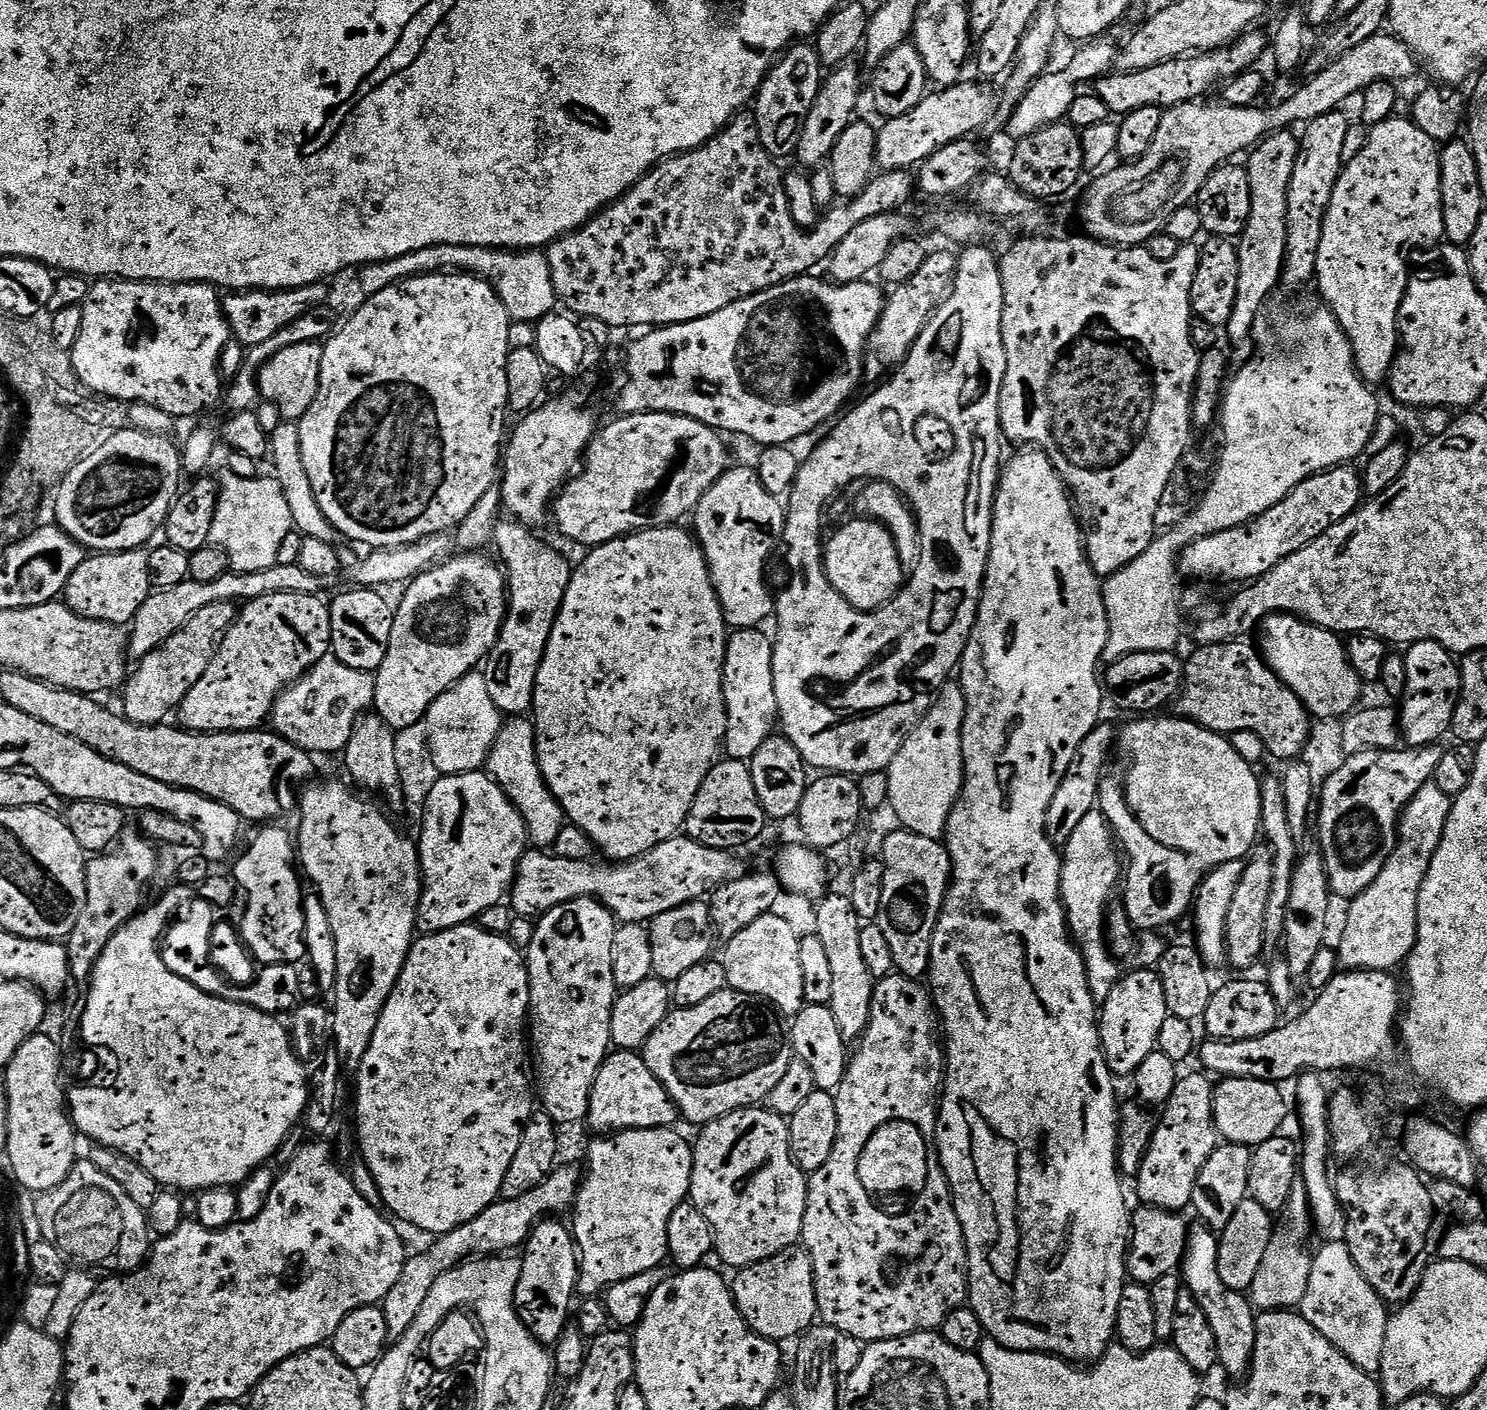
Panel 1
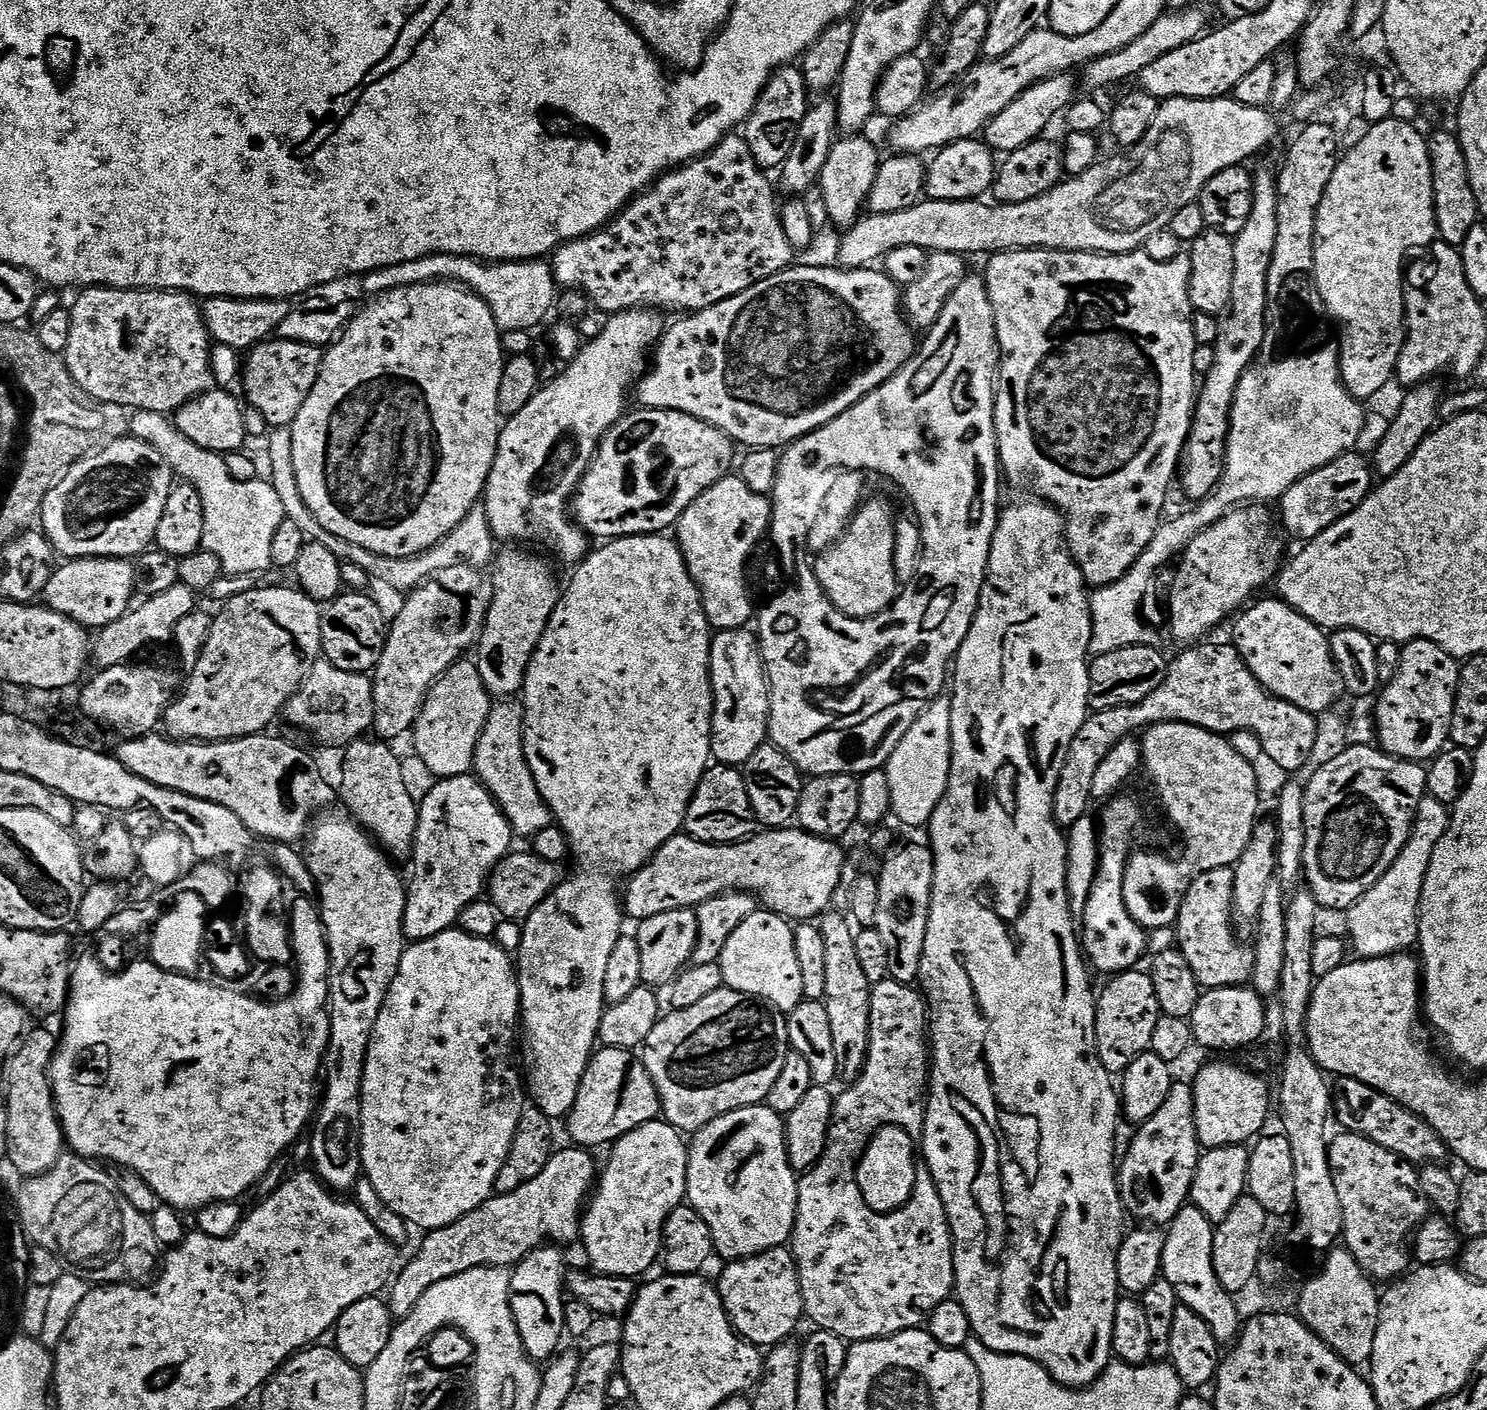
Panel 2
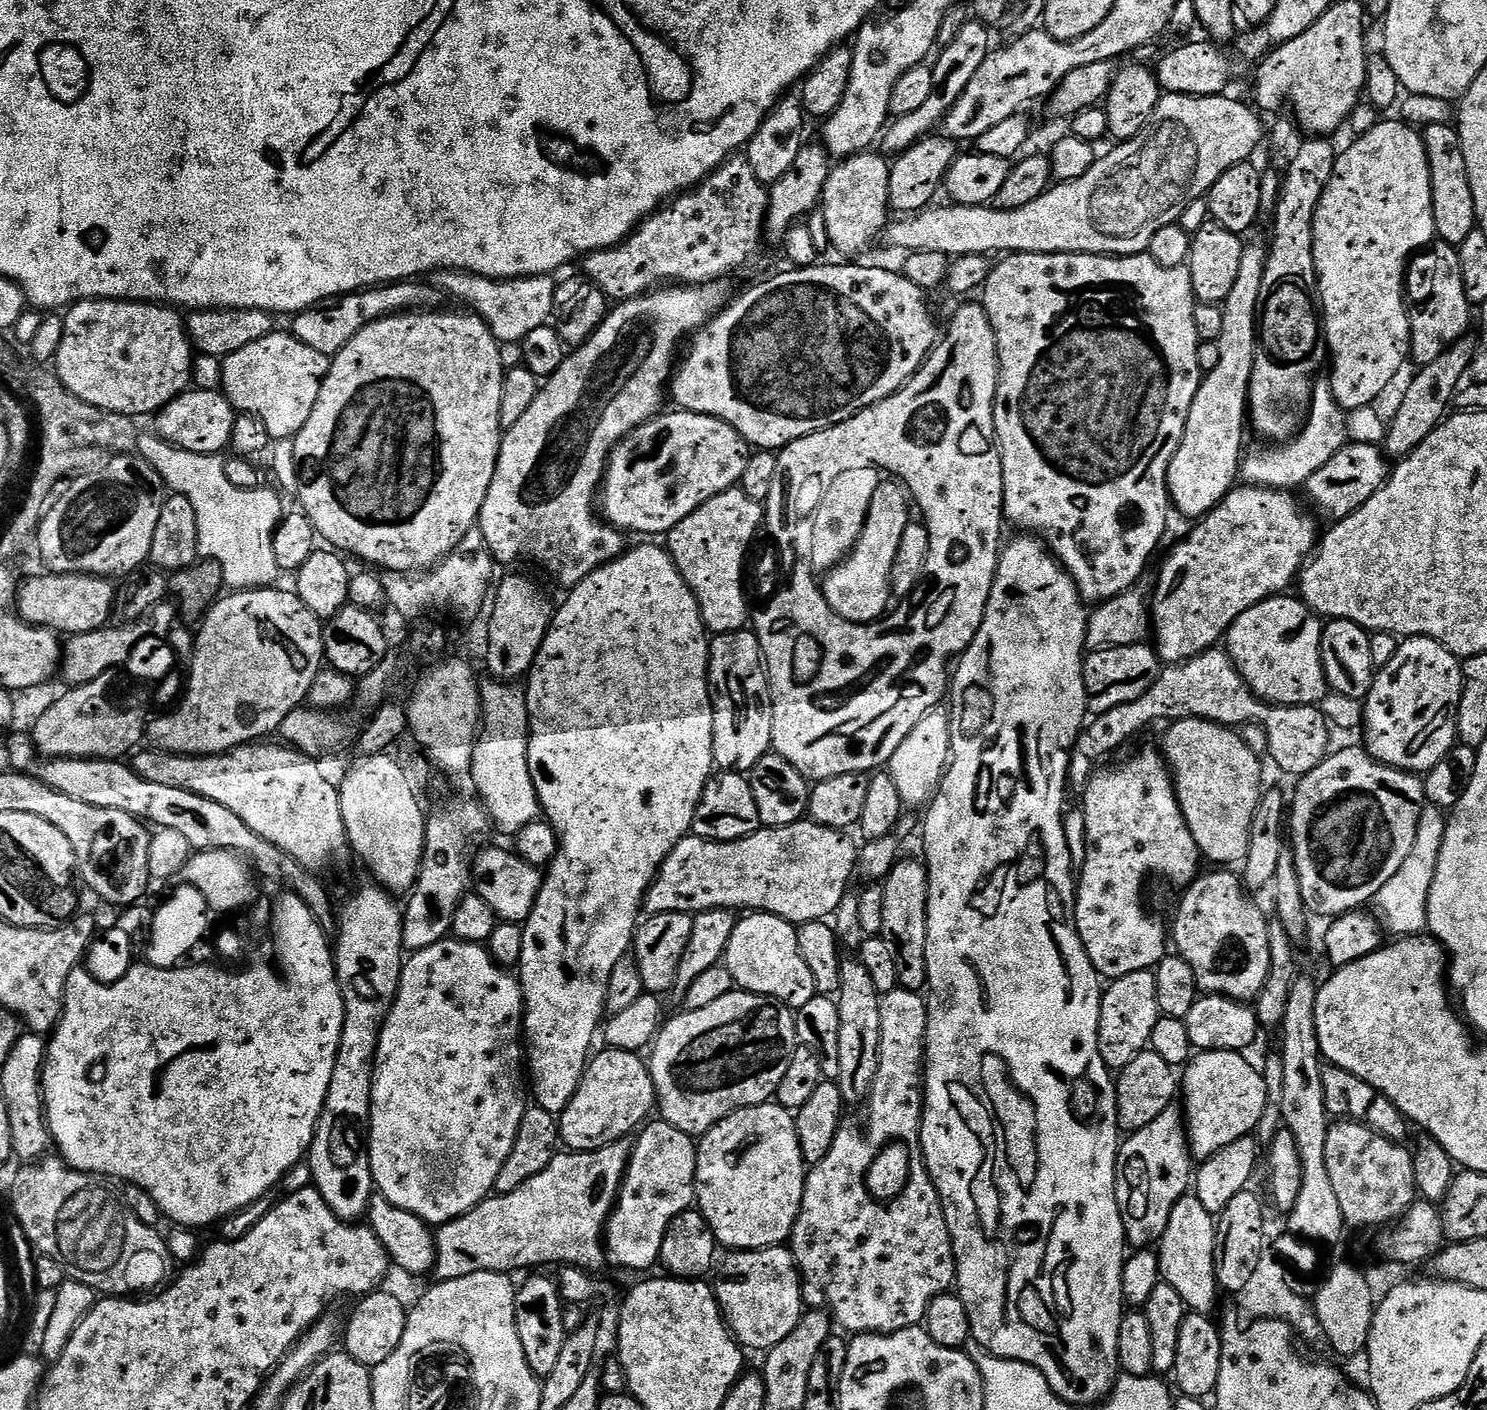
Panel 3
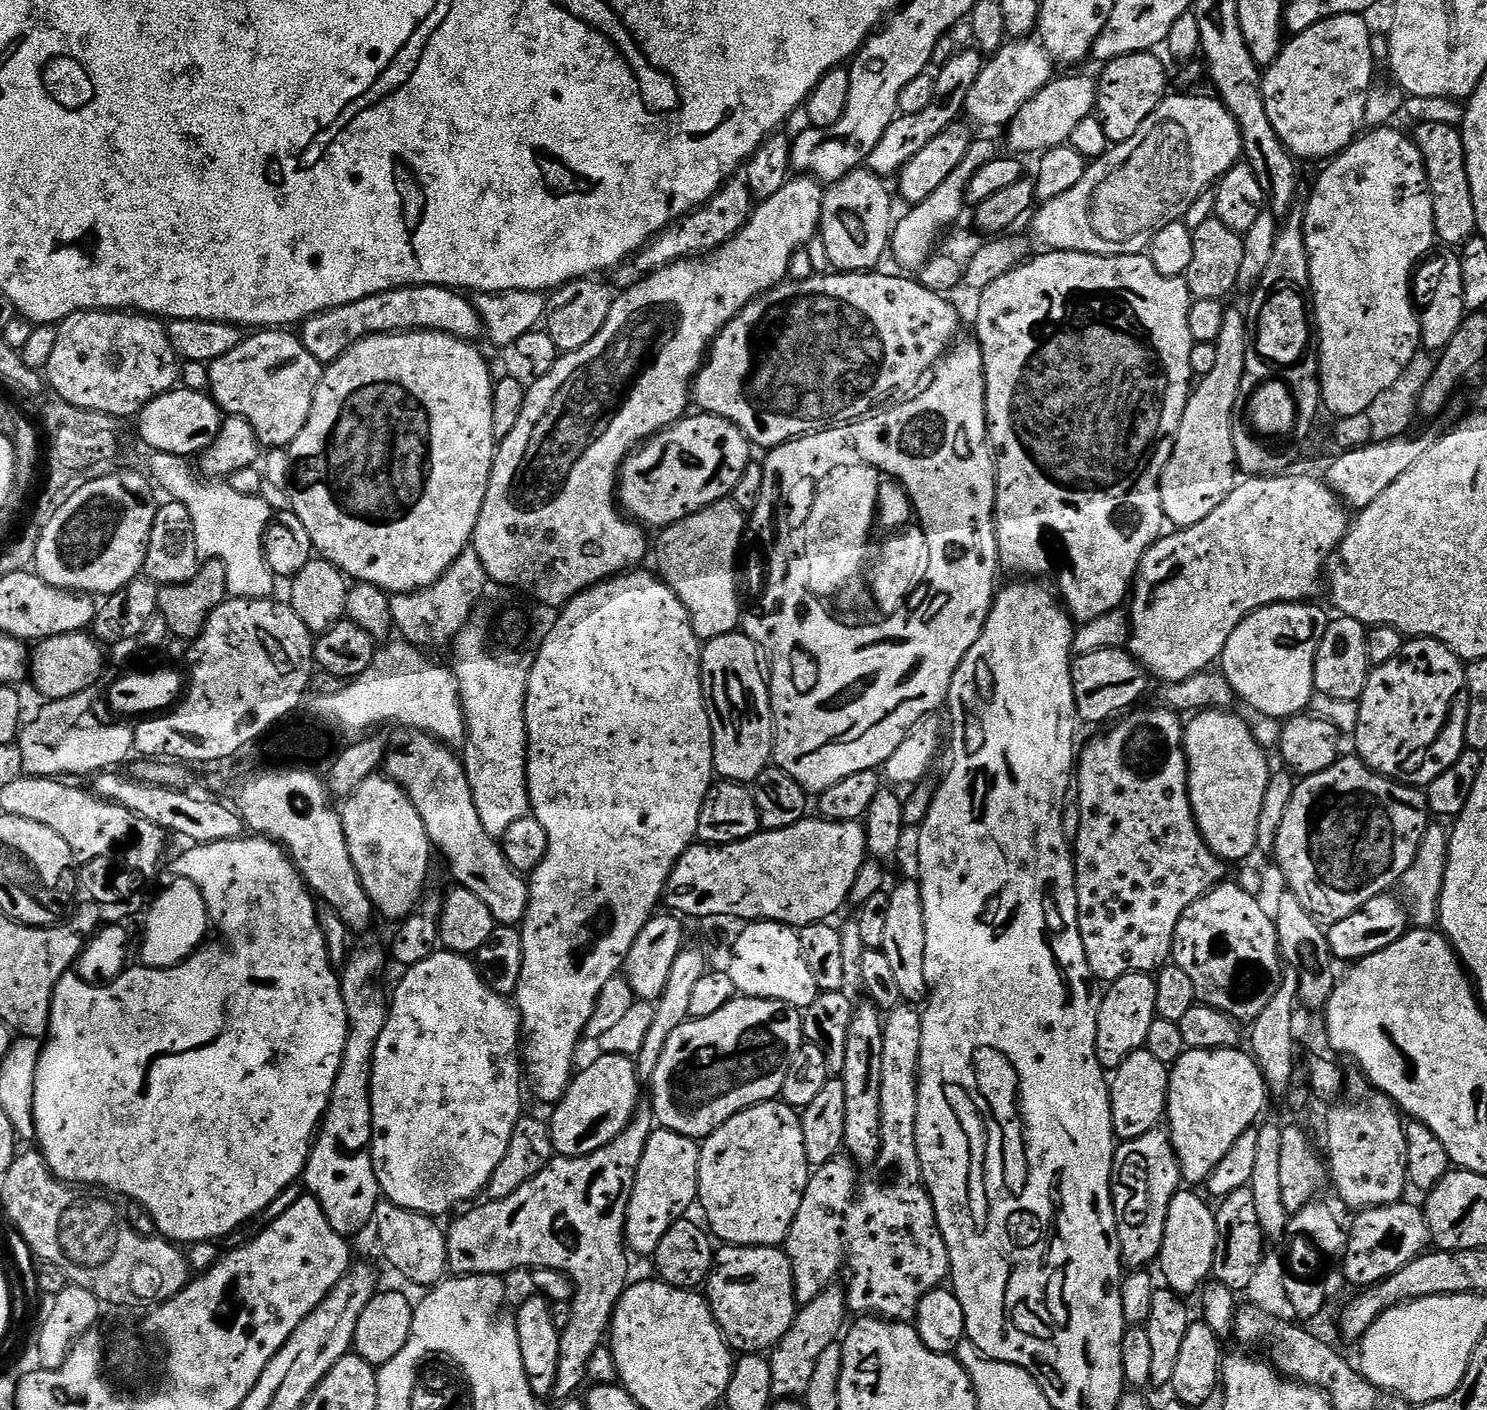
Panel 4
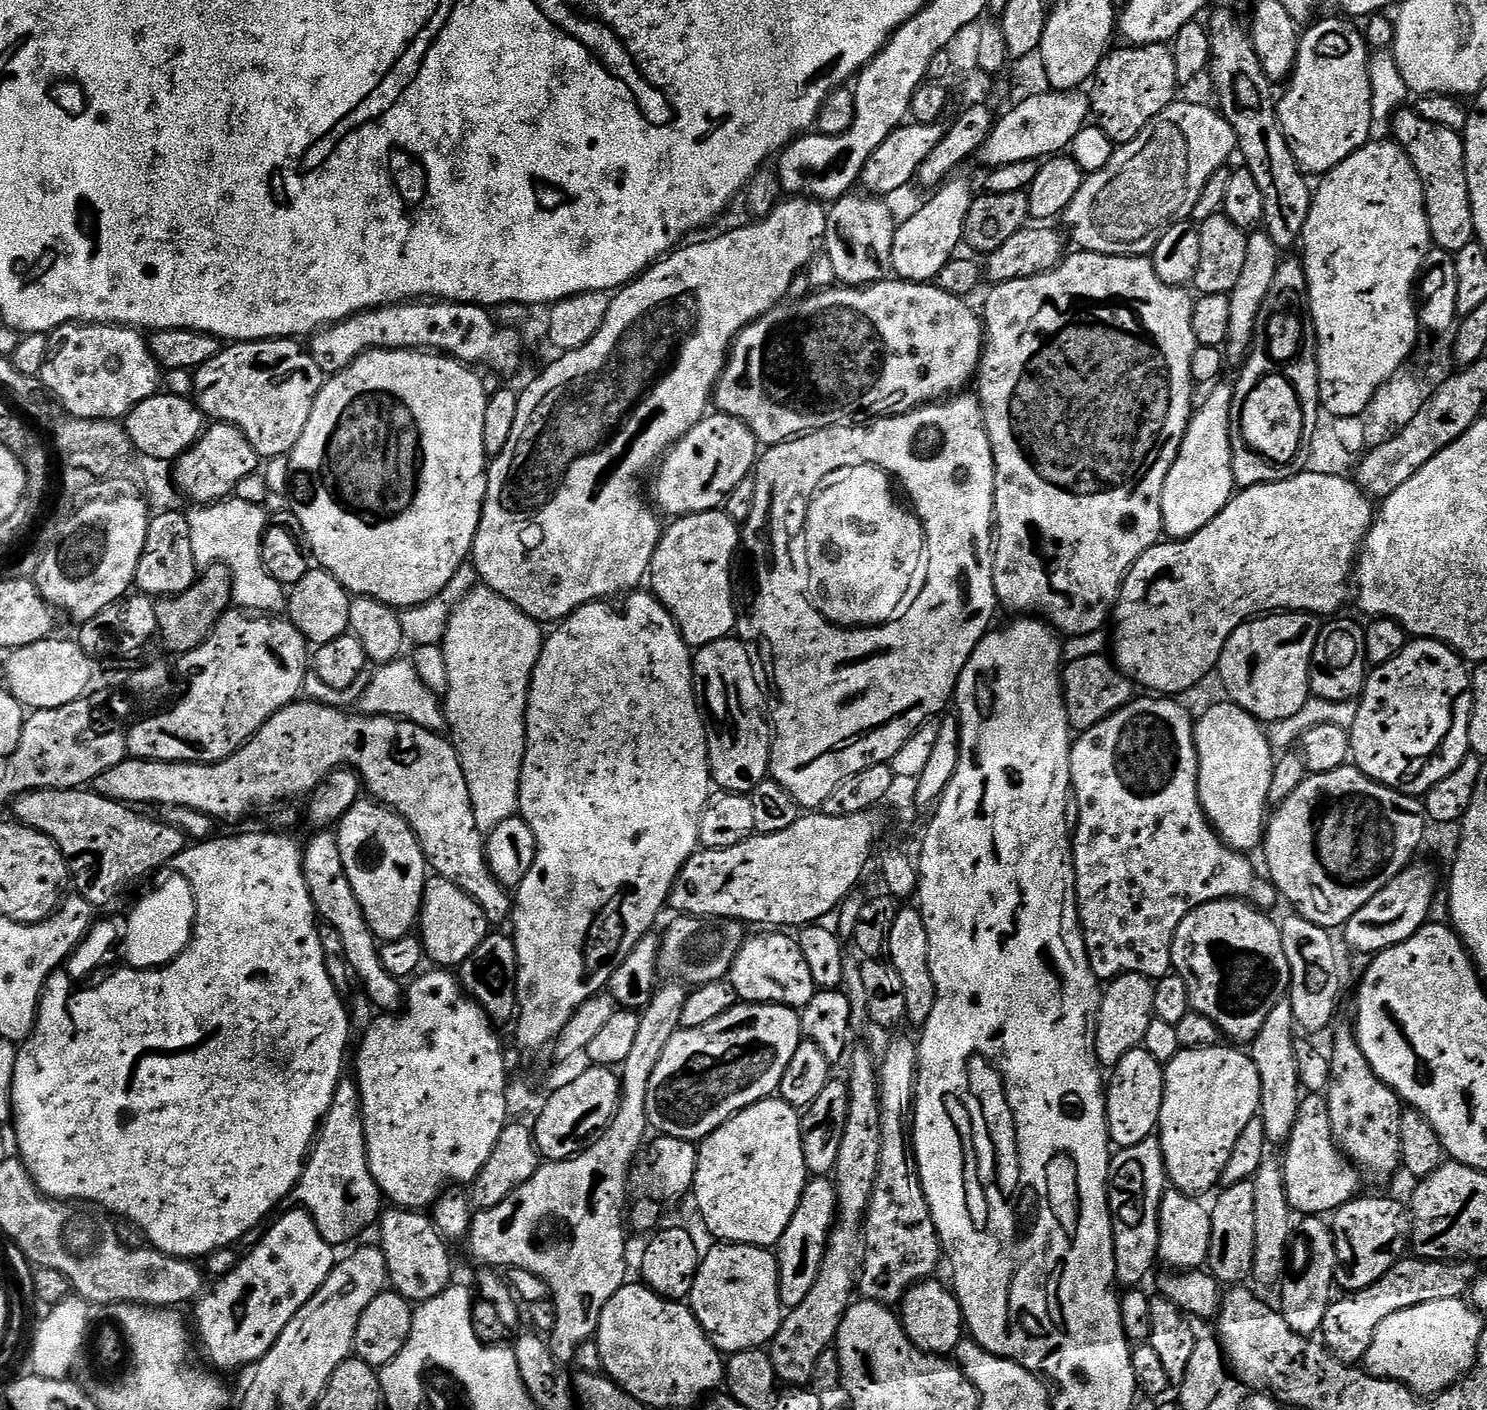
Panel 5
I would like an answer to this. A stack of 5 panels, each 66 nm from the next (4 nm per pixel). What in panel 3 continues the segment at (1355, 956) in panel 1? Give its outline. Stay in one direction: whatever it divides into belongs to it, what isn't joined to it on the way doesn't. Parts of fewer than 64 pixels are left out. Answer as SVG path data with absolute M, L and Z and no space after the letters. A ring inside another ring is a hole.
M1426 808L1416 831L1414 850L1399 868L1394 878L1386 882L1376 895L1374 904L1383 927L1394 933L1394 936L1407 938L1421 935L1428 925L1428 900L1437 870L1438 856L1441 854L1442 842L1445 838L1447 817L1441 809Z

